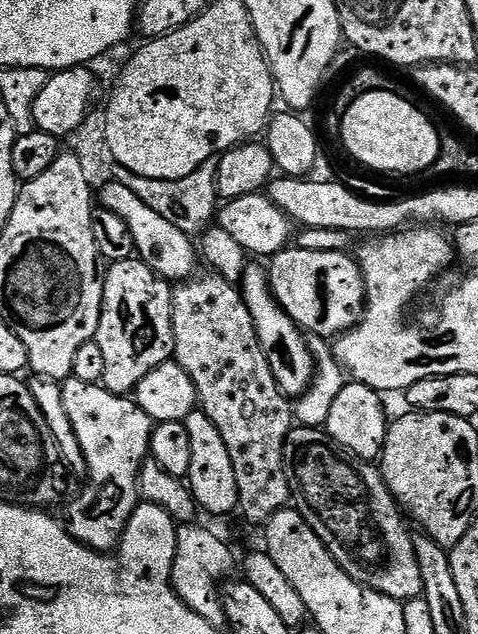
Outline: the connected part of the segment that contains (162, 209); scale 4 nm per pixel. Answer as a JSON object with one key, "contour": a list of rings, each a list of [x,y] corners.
{"contour":[[[219,156],[204,161],[199,169],[190,173],[187,178],[176,181],[156,181],[152,178],[140,178],[130,170],[115,166],[113,182],[127,185],[140,200],[150,209],[155,210],[160,217],[169,221],[184,234],[191,237],[199,236],[213,222],[218,209],[218,173]]]}

